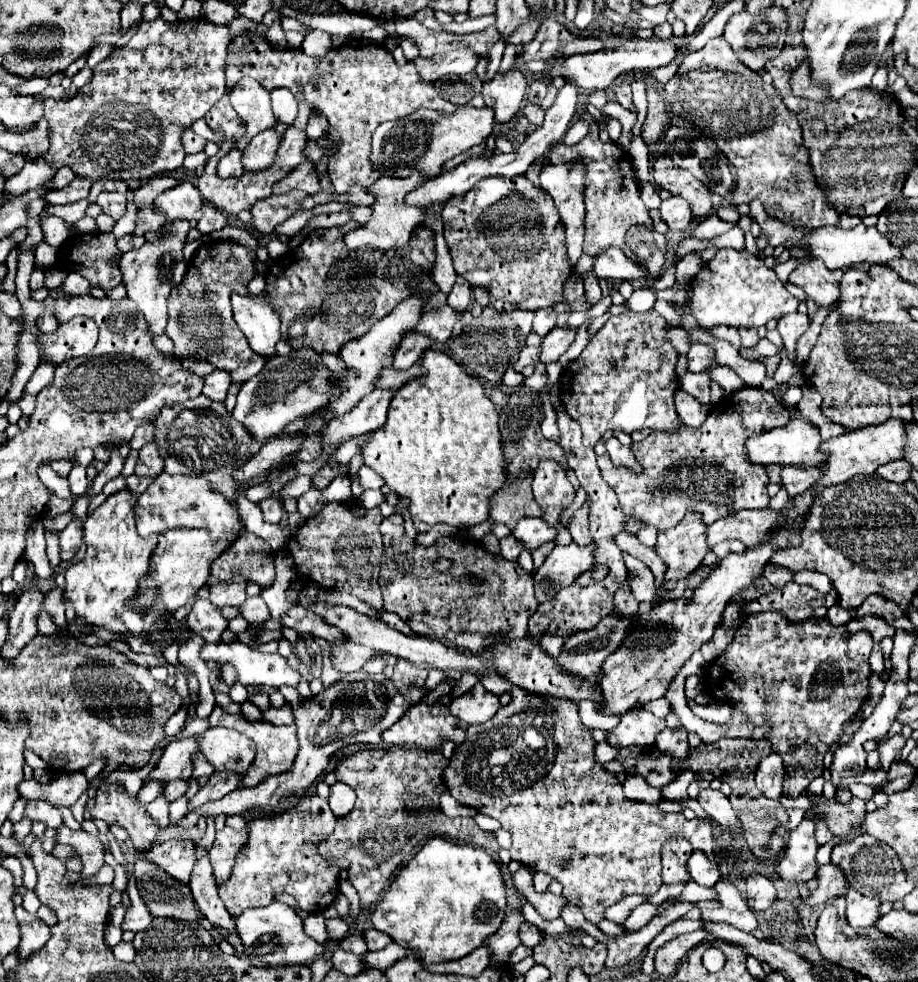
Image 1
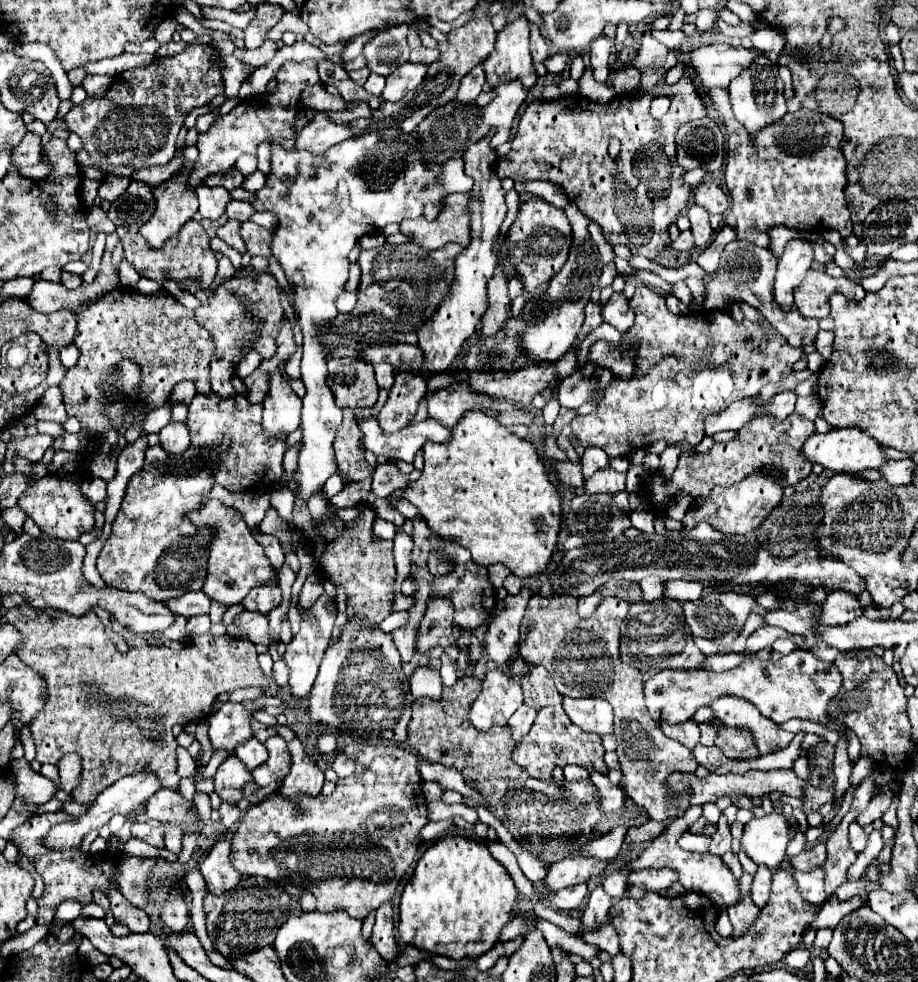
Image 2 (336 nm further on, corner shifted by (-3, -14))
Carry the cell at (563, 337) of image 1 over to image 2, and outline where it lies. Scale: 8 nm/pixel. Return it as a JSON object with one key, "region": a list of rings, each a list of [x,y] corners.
{"region":[[[615,292],[603,306],[603,318],[619,332],[625,332],[629,326],[633,326],[633,310],[629,310],[629,300],[623,292]]]}

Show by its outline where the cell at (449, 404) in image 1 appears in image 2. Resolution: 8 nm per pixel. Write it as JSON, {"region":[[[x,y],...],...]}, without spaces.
{"region":[[[471,410],[467,412],[459,424],[453,428],[451,432],[451,440],[445,442],[445,444],[435,444],[435,442],[427,442],[425,448],[423,448],[423,458],[425,458],[425,470],[421,474],[419,480],[411,482],[407,488],[405,488],[405,498],[415,504],[421,512],[421,516],[425,518],[425,522],[429,524],[429,528],[445,538],[445,540],[451,540],[451,542],[457,542],[459,546],[467,548],[473,556],[473,560],[479,564],[479,566],[491,566],[491,564],[505,564],[515,576],[519,578],[529,578],[529,576],[535,576],[535,574],[541,574],[545,572],[555,548],[557,548],[557,534],[561,530],[561,494],[557,490],[557,486],[549,480],[547,476],[547,470],[545,470],[545,464],[541,462],[535,446],[529,442],[529,440],[523,440],[519,436],[515,436],[513,432],[509,432],[505,426],[501,426],[493,416],[487,416],[483,412],[477,412],[477,410]]]}

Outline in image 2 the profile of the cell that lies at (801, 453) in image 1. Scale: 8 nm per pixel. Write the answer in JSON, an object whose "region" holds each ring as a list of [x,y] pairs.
{"region":[[[849,426],[849,428],[841,428],[841,430],[831,430],[827,434],[813,434],[805,446],[803,446],[803,454],[815,462],[825,466],[827,470],[833,472],[845,472],[845,474],[855,474],[867,468],[881,468],[889,456],[883,452],[883,446],[879,442],[875,442],[873,436],[865,434],[865,430],[857,428],[857,426]]]}

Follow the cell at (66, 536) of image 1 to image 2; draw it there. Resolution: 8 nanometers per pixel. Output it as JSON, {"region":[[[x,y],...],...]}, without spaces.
{"region":[[[49,474],[41,480],[37,480],[31,488],[25,490],[25,494],[19,498],[17,506],[35,520],[35,524],[41,528],[41,532],[61,538],[61,540],[77,540],[83,532],[91,530],[95,520],[93,512],[95,506],[81,494],[81,484],[75,480],[67,480],[57,474]]]}

